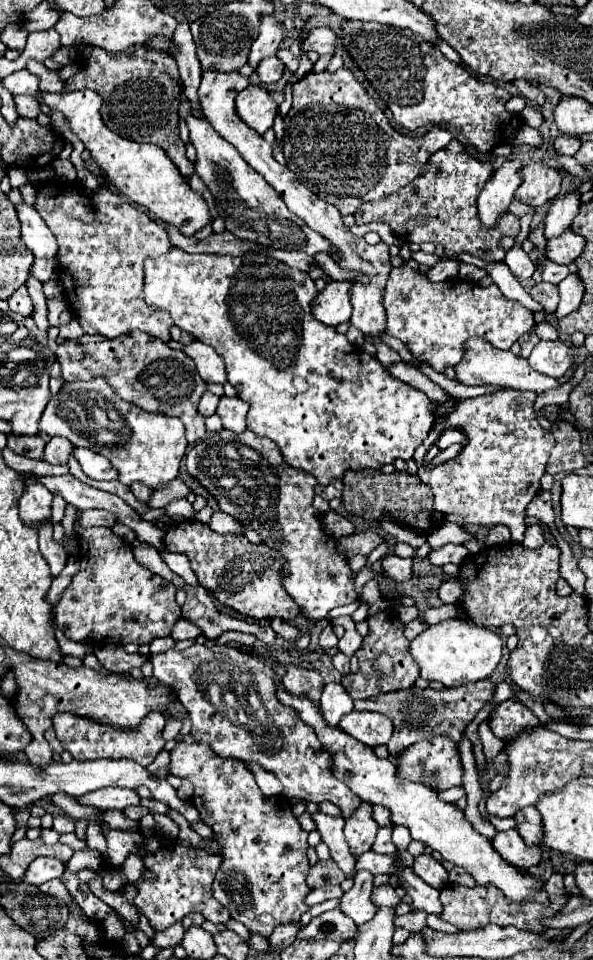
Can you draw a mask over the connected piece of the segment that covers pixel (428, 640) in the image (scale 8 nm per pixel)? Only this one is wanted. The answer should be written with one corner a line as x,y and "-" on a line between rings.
451,618
441,624
429,626
429,630
419,634
411,642
411,652
421,668
421,676
425,680
437,680
445,688
457,688
469,682
479,682
489,678
503,656
501,650
503,650
503,640
495,630
459,618

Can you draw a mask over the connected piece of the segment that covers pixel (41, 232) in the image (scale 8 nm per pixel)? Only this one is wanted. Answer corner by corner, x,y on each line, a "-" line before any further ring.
29,204
15,206
19,222
21,222
21,238
25,246
33,252
35,258
55,258
57,256
57,242
45,220
39,212

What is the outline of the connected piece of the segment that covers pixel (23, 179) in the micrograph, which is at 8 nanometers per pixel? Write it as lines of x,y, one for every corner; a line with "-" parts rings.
12,166
7,171
7,175
10,180
10,185
13,189
19,188
28,182
27,171
19,166

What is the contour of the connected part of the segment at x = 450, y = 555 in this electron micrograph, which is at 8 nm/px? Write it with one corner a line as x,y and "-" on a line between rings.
445,544
445,546
429,552
429,562
433,562
435,566
443,566
447,562
461,564
467,556
469,556
469,552
467,552
465,546
461,546
461,544

